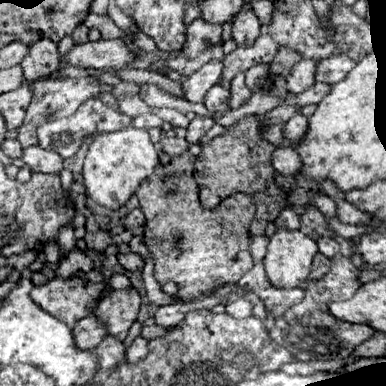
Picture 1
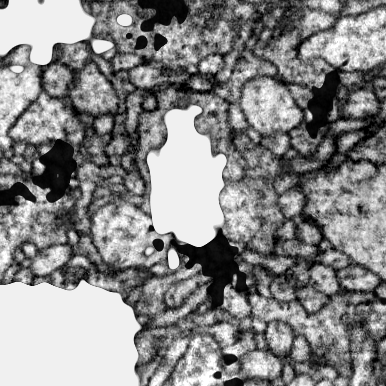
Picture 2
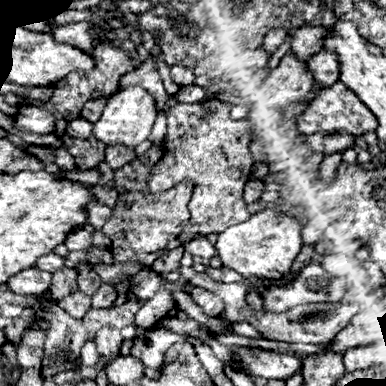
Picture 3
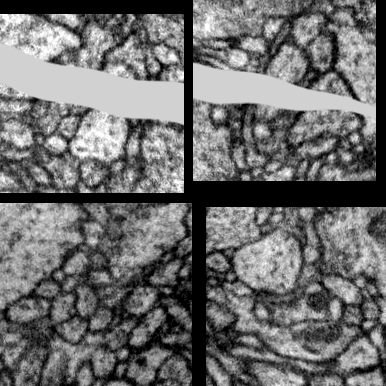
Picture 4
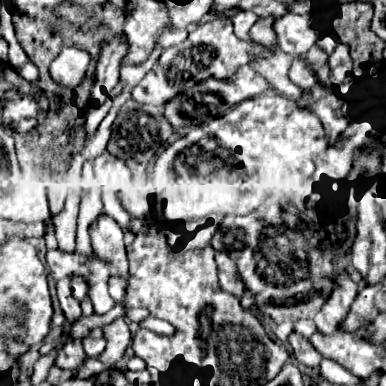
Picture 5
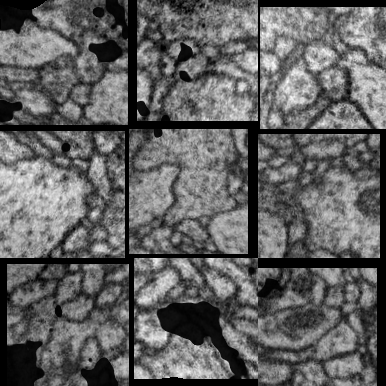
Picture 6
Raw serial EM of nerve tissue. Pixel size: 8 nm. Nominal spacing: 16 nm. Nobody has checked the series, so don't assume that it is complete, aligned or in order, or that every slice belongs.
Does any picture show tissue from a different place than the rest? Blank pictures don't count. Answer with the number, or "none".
5

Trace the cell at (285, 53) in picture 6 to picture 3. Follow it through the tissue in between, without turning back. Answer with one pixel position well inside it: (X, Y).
(276, 38)

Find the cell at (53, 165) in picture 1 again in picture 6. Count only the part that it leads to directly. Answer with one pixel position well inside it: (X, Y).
(333, 275)

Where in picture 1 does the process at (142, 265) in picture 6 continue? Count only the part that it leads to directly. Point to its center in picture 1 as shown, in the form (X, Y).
(216, 98)

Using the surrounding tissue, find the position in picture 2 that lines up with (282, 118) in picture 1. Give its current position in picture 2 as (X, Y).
(299, 244)

